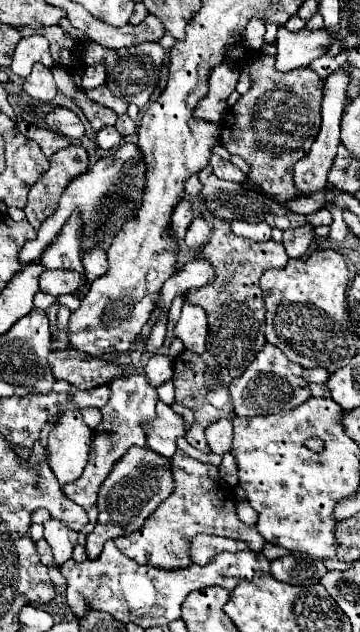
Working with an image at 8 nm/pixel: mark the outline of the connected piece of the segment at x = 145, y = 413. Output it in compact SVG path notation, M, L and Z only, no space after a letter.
M144 344L136 345L131 352L131 367L129 373L121 375L120 378L111 381L111 397L109 403L105 407L101 407L103 413L103 421L99 423L99 429L95 429L95 459L87 463L83 475L79 477L79 481L73 481L71 485L63 487L63 493L73 499L77 505L81 505L87 515L89 515L89 523L79 531L79 539L73 551L73 559L75 561L85 561L87 559L87 551L85 551L85 537L93 531L95 523L97 523L97 497L99 497L99 487L105 481L105 477L109 475L113 463L127 451L127 447L137 445L137 447L147 447L147 433L145 433L145 423L151 423L155 417L155 405L159 401L157 389L153 385L147 383L145 377L145 367L141 365L141 355L145 351Z

